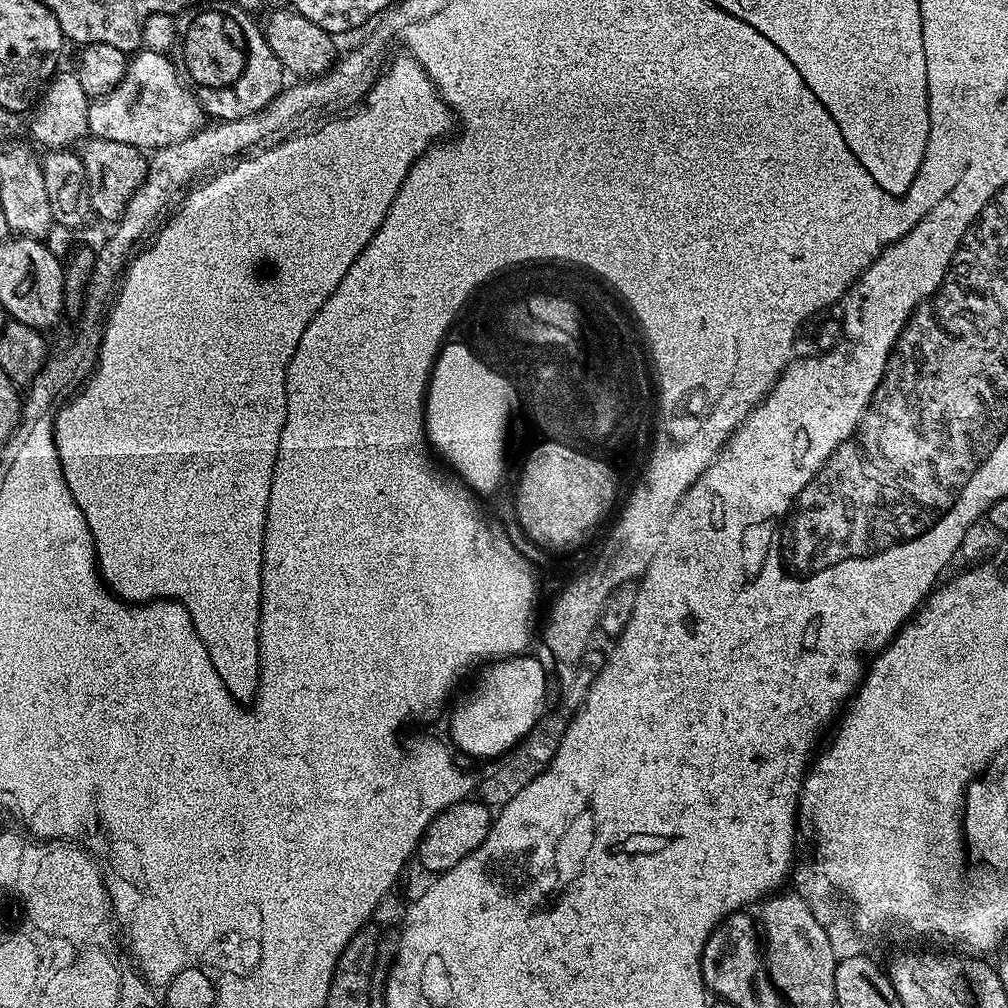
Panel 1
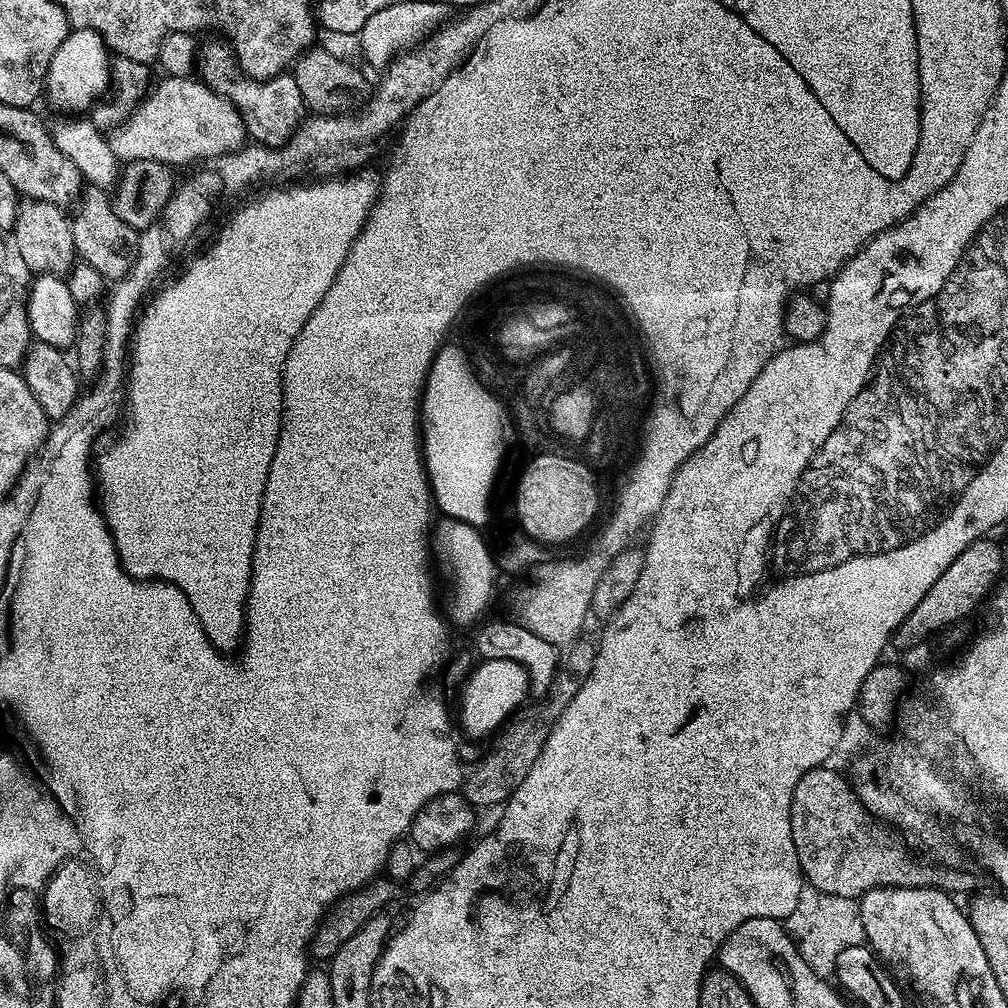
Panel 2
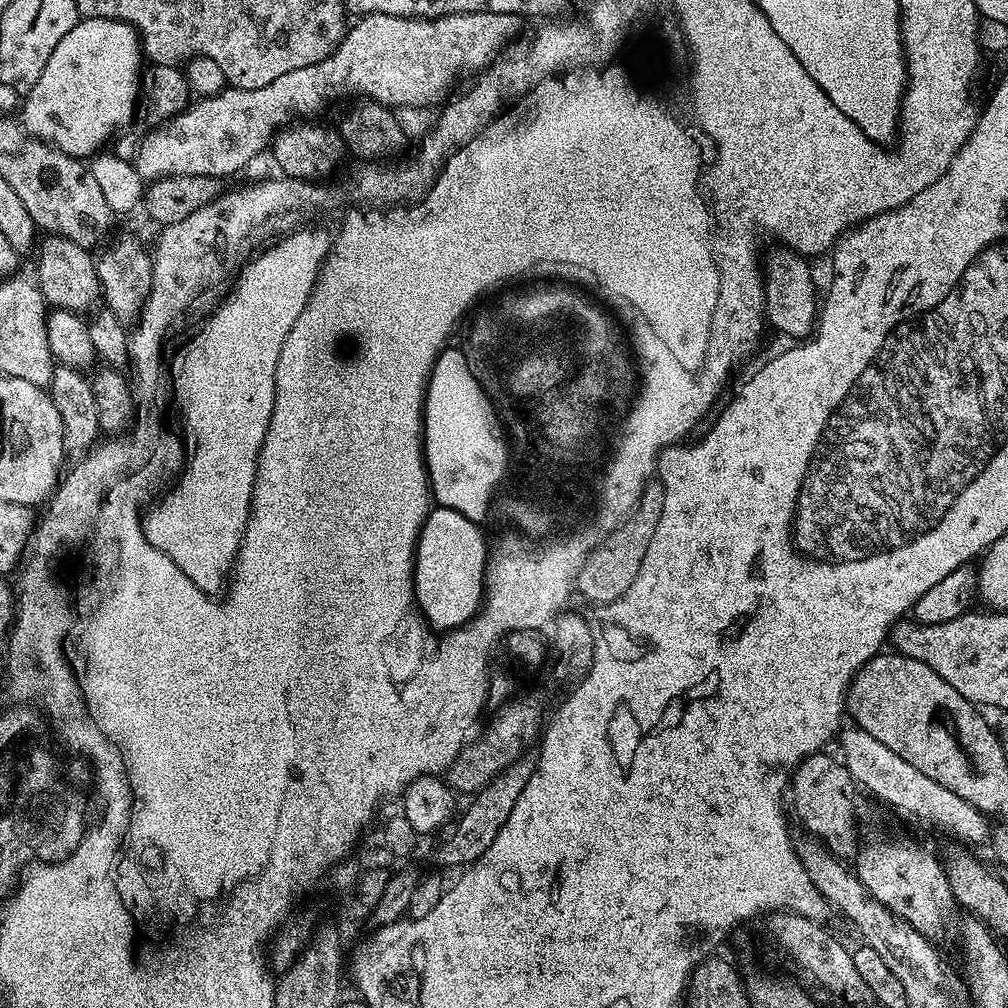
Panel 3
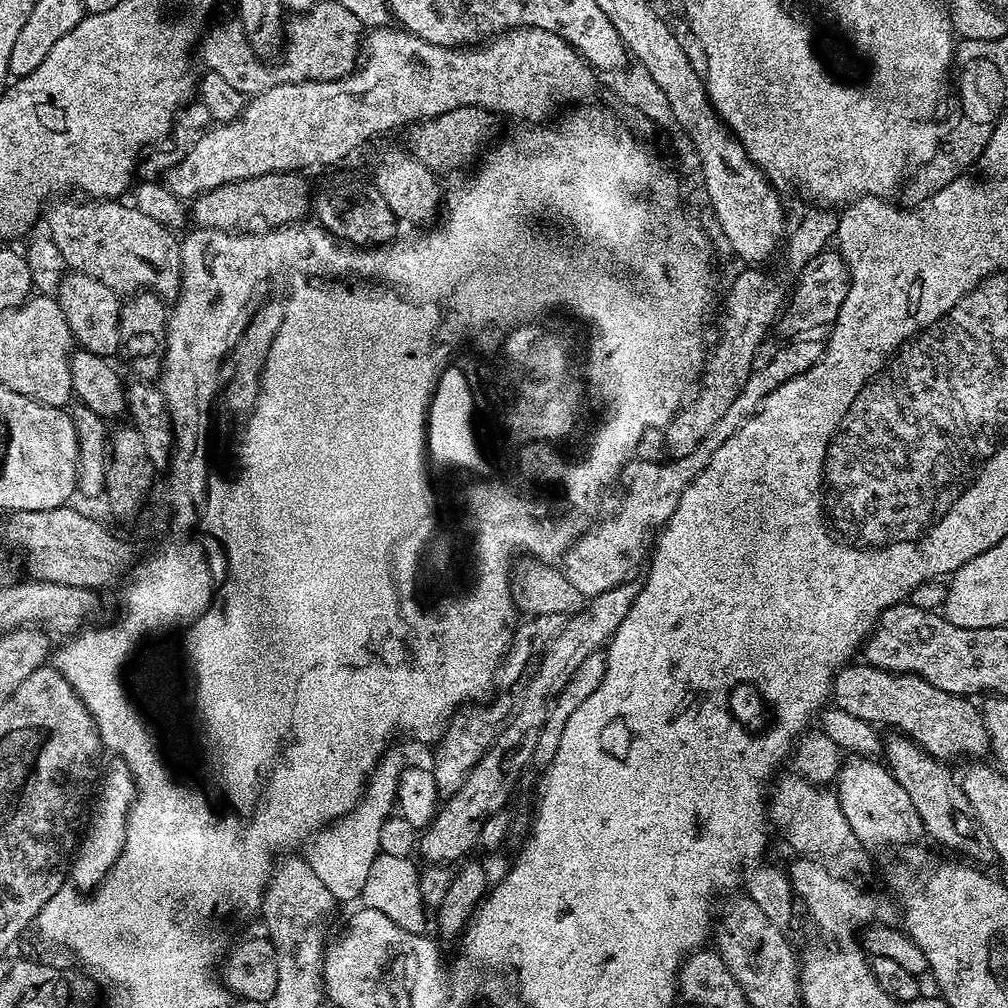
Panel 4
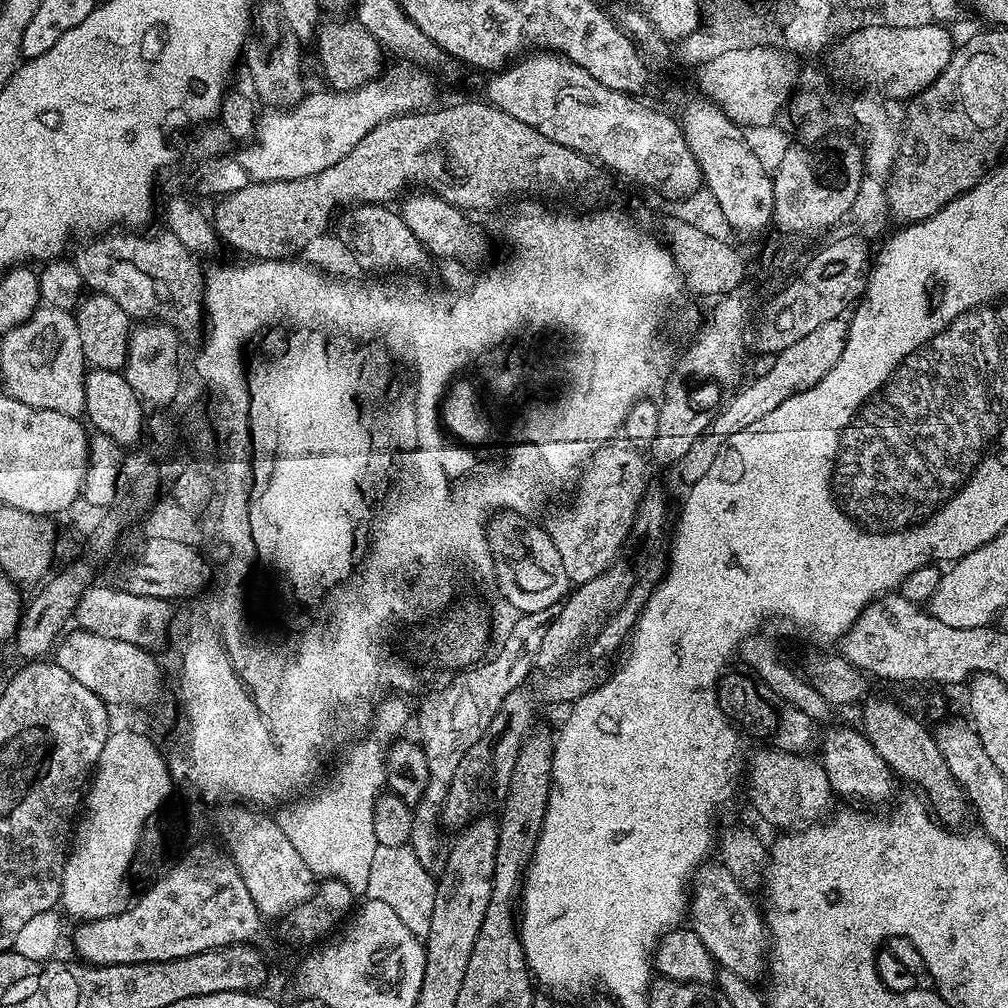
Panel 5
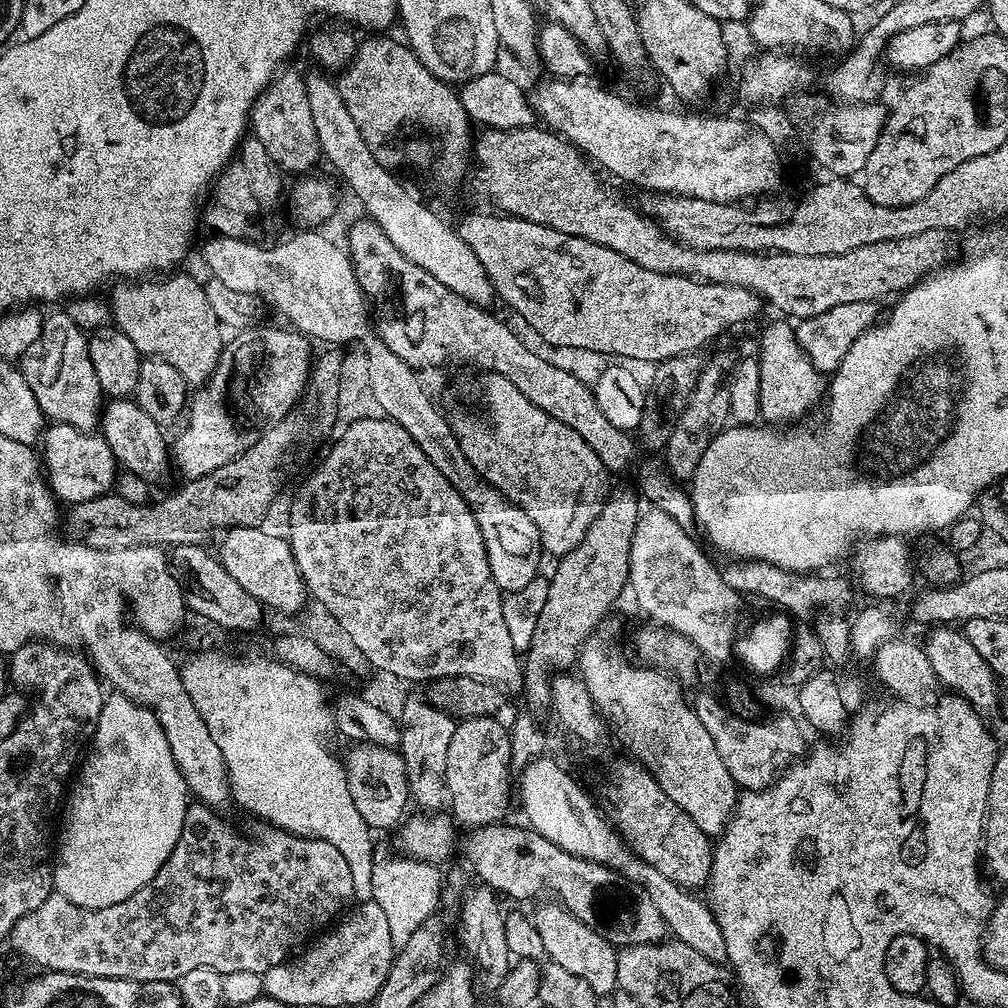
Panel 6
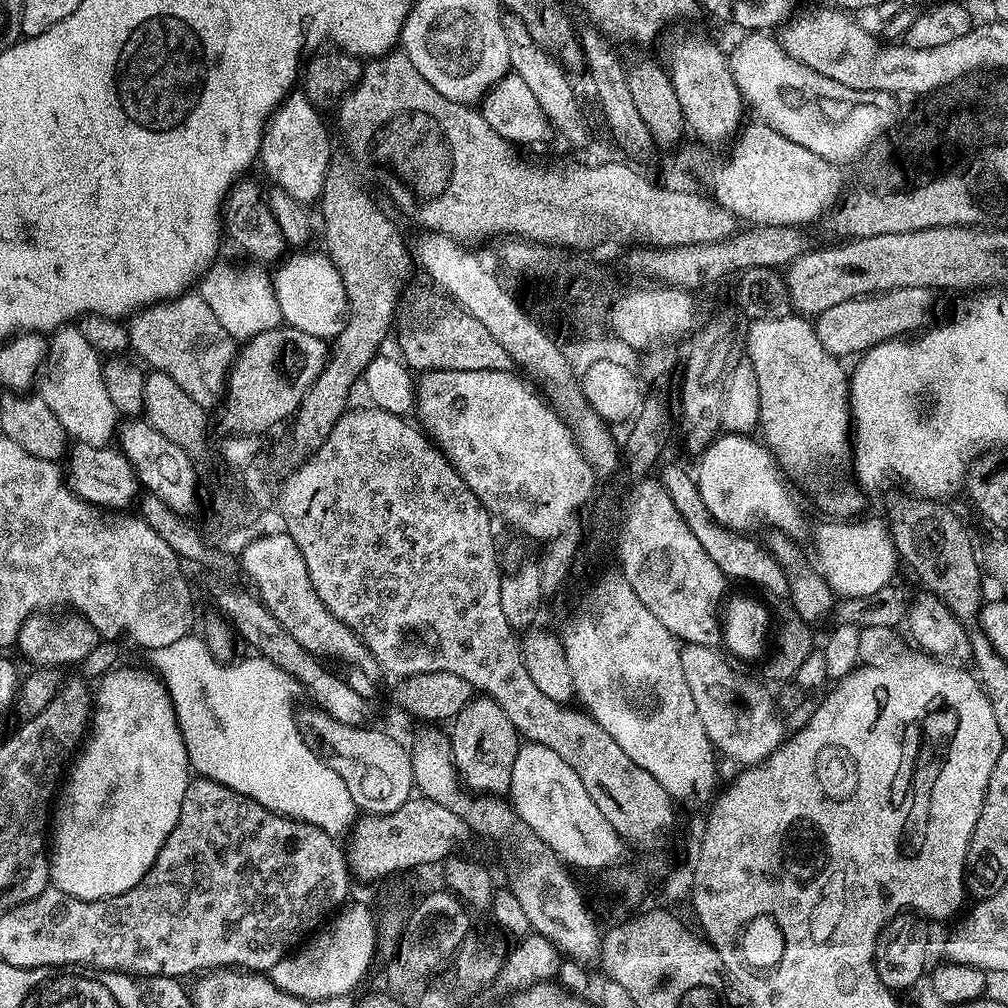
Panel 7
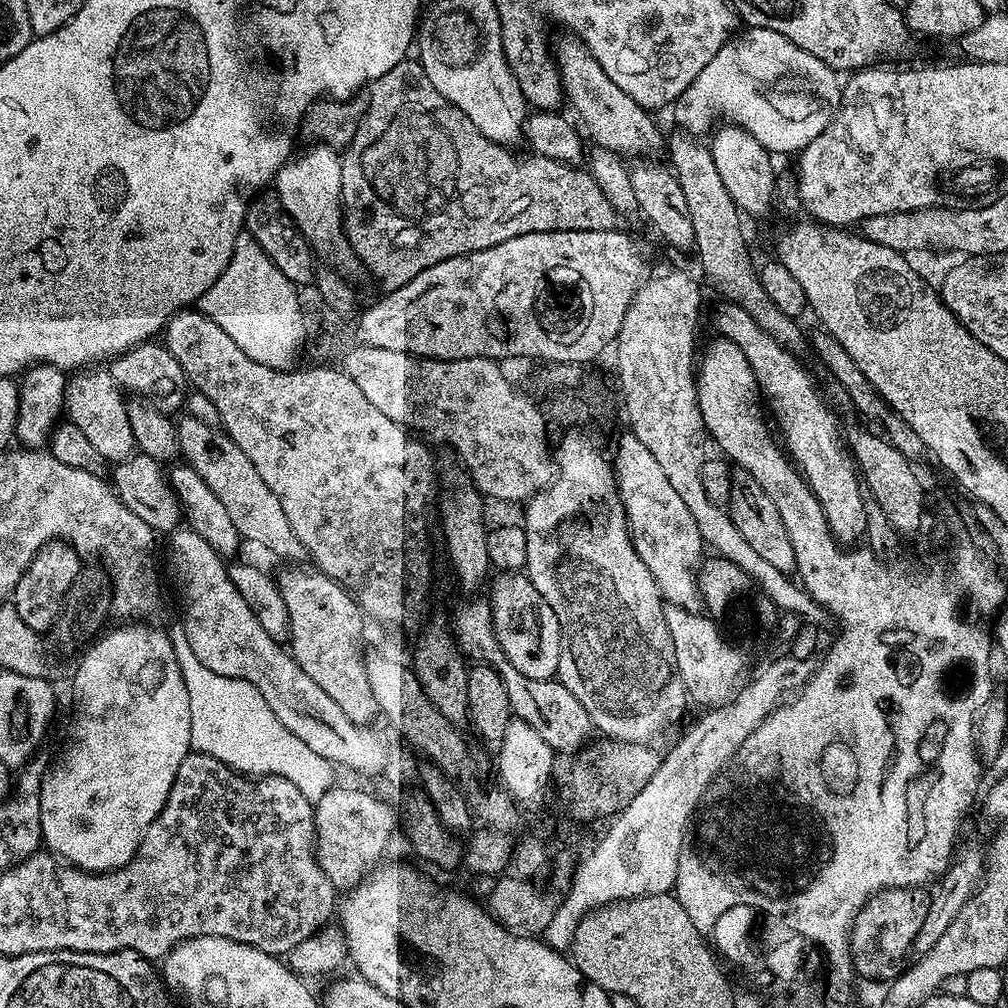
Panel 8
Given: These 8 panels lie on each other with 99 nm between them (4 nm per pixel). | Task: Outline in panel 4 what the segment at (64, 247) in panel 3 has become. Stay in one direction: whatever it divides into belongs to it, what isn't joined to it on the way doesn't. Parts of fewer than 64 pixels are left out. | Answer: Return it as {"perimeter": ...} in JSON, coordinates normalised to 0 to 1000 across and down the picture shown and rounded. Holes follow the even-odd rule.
{"perimeter":[[[67,268],[64,269],[63,275],[60,278],[60,283],[57,284],[54,294],[55,297],[60,299],[60,307],[65,315],[65,323],[71,328],[72,338],[75,338],[80,346],[104,355],[114,354],[114,349],[120,348],[119,303],[121,298],[120,295],[115,295],[118,294],[116,287],[105,284],[97,276],[85,270]]]}

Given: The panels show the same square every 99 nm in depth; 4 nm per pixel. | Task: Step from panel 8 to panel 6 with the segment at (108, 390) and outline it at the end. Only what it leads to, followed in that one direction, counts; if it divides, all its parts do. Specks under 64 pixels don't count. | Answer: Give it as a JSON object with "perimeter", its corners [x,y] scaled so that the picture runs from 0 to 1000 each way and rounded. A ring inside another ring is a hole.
{"perimeter":[[[49,309],[45,313],[38,344],[26,346],[18,364],[49,418],[68,421],[82,429],[92,428],[96,424],[101,408],[101,390],[93,363],[89,363],[87,333],[63,309]]]}

